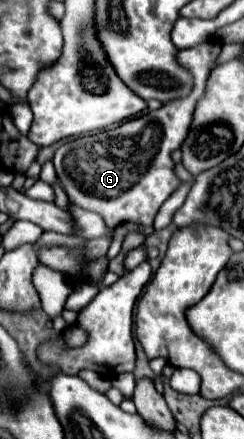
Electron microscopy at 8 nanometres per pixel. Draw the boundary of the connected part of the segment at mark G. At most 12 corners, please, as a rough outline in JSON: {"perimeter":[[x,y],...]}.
{"perimeter":[[222,40],[178,52],[190,96],[56,150],[74,206],[152,226],[182,184],[188,136]]}

